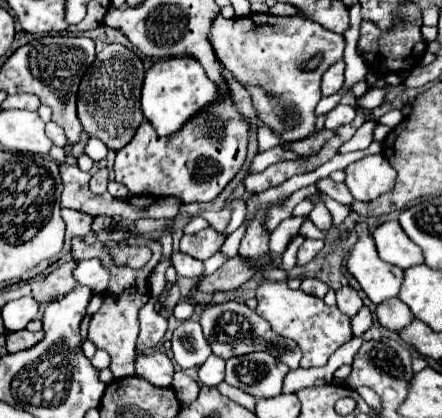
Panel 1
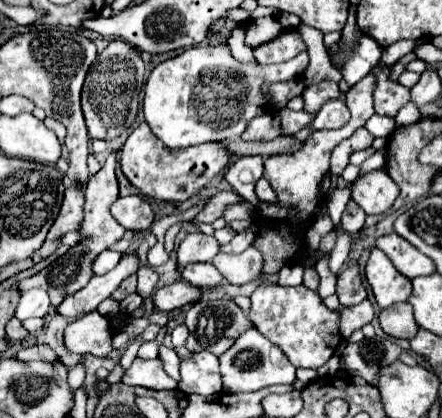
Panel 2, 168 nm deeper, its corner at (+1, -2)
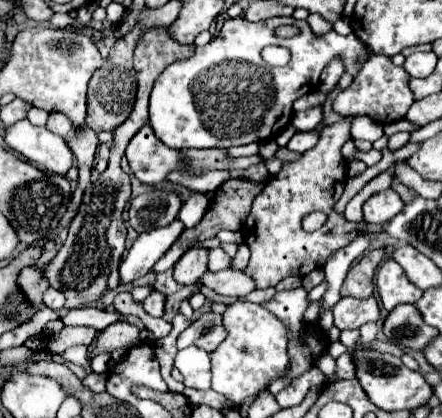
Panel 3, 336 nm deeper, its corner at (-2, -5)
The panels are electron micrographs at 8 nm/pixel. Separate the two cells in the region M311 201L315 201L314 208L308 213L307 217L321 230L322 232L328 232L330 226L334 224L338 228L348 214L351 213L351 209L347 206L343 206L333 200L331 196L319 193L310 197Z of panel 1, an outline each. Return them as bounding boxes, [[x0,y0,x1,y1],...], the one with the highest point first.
[[318,193,351,228],[307,195,333,232]]

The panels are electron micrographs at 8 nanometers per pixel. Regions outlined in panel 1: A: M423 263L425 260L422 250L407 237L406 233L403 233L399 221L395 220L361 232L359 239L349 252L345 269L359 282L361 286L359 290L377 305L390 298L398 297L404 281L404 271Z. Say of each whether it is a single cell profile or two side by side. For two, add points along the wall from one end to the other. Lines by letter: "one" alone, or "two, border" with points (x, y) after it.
A: two, border (371, 230), (370, 234), (377, 253), (388, 263), (401, 267), (404, 270)

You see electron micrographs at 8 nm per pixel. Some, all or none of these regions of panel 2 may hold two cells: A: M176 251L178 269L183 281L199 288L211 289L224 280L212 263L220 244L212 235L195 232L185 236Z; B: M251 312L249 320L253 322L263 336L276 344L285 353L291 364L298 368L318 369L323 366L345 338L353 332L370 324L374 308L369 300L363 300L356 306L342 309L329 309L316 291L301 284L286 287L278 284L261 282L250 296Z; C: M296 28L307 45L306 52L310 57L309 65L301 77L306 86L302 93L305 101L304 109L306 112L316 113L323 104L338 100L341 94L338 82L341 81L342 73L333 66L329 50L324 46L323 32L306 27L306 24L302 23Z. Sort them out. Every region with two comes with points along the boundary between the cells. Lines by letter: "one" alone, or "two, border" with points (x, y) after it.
A: two, border (211, 262), (189, 262), (180, 270)
B: two, border (341, 309), (339, 328), (340, 335), (343, 338)
C: two, border (337, 82), (326, 78), (306, 87)

